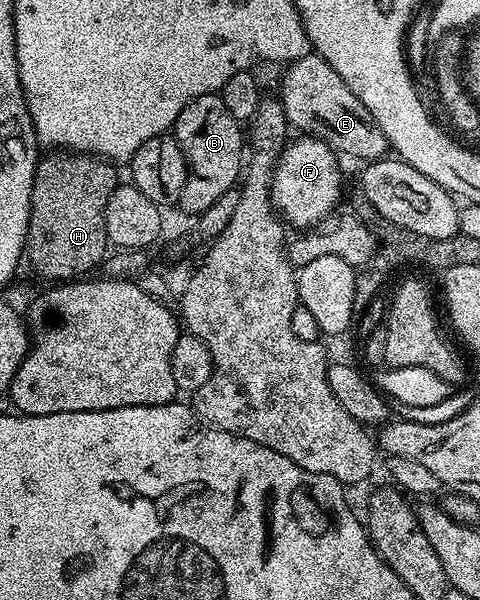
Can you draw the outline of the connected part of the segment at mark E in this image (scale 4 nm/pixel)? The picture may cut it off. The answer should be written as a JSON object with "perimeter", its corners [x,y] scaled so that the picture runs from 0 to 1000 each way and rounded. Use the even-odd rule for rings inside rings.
{"perimeter":[[[642,90],[606,102],[590,120],[590,182],[598,205],[608,215],[625,213],[625,222],[673,233],[702,257],[715,253],[740,267],[775,270],[808,258],[810,242],[794,210],[769,190],[760,170],[710,137],[710,123],[677,103],[663,90]]]}

